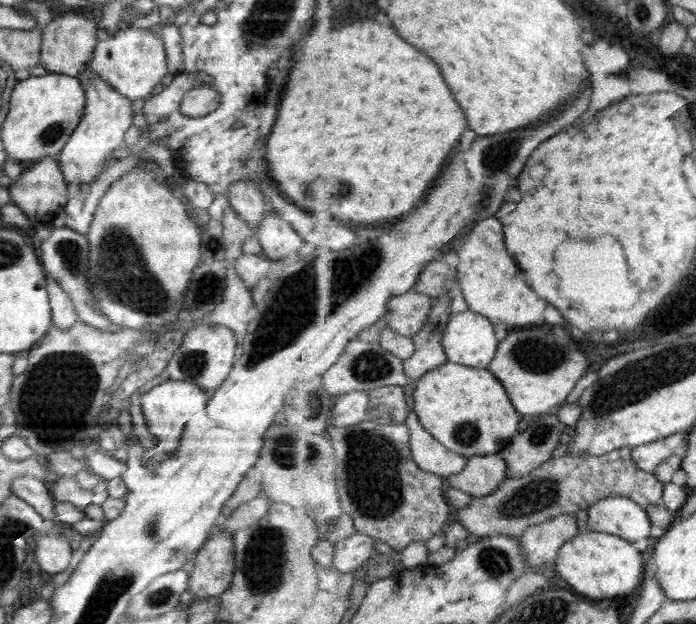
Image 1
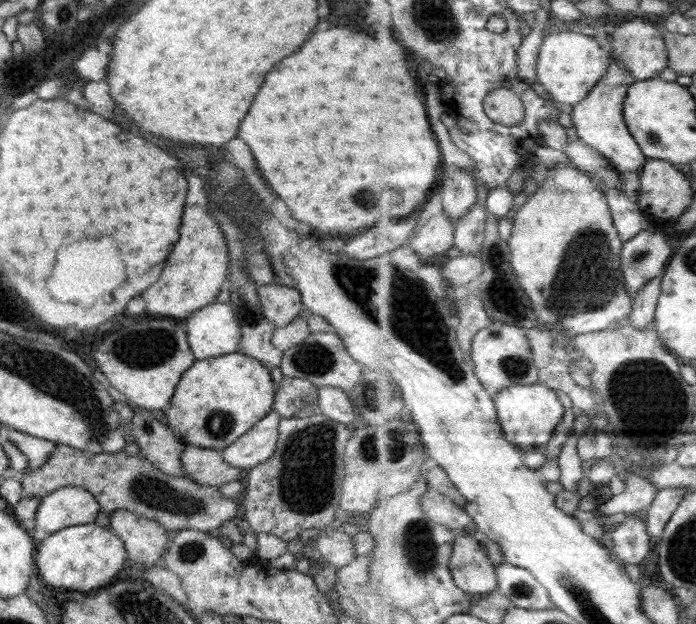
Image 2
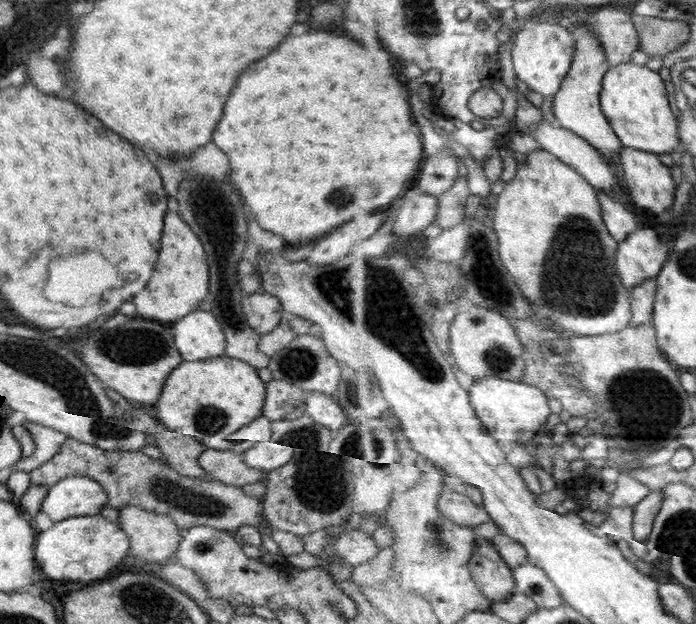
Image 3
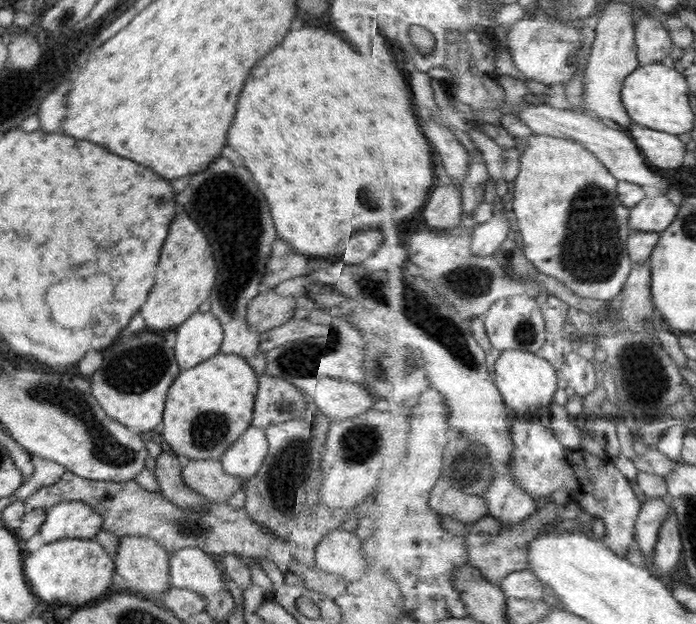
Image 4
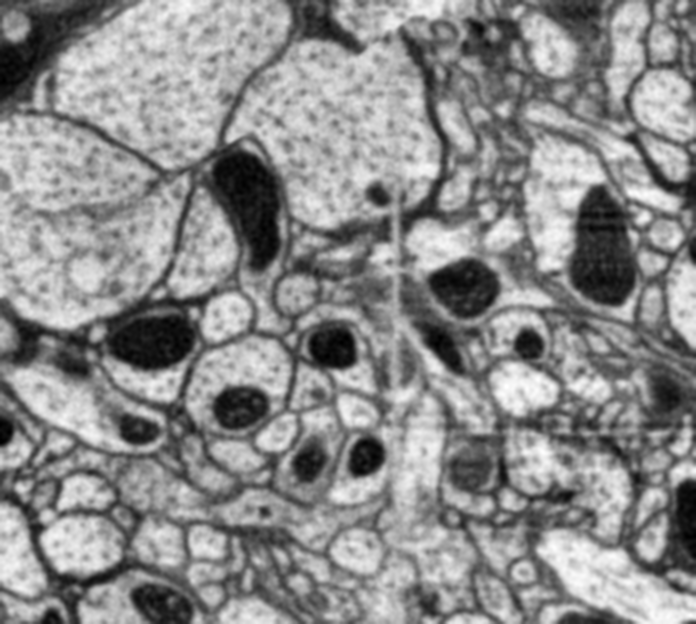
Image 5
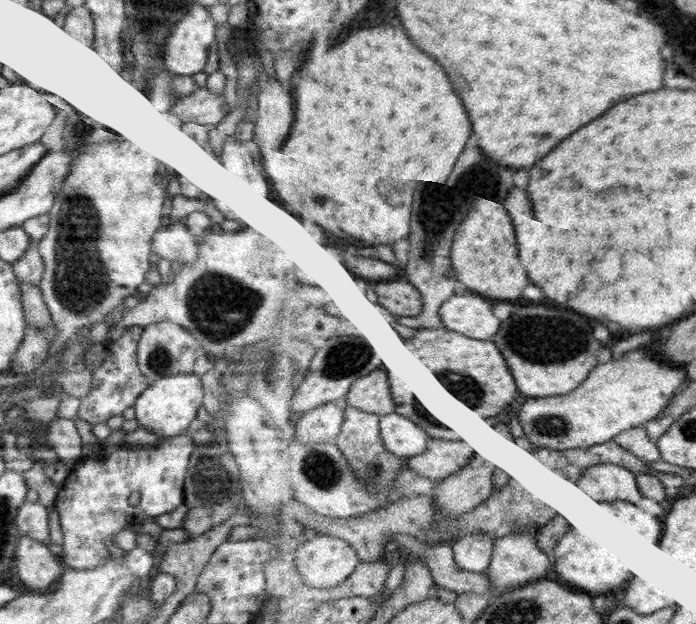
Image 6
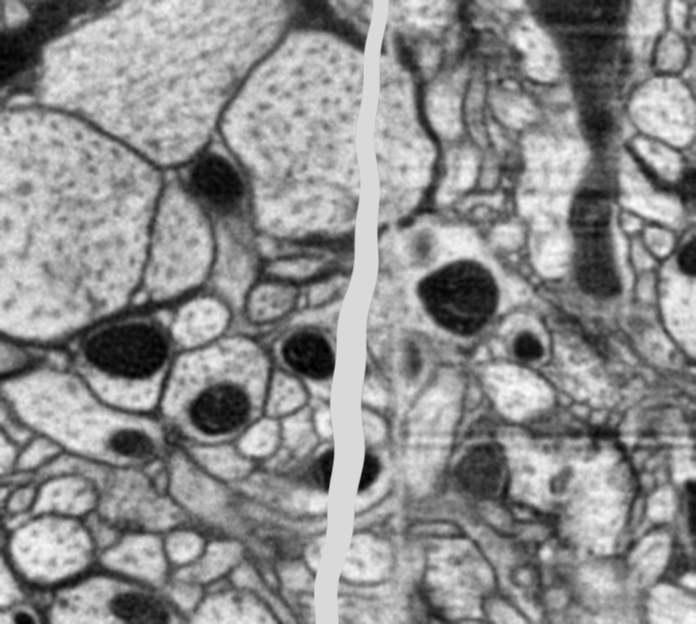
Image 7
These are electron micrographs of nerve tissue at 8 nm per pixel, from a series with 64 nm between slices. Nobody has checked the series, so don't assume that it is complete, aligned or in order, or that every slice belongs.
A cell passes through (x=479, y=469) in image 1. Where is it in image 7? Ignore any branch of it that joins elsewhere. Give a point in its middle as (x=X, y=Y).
(x=225, y=462)

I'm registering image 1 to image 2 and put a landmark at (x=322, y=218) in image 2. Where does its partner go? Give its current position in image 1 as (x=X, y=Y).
(x=384, y=211)

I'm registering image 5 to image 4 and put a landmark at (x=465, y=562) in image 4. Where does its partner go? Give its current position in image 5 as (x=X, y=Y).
(x=477, y=553)

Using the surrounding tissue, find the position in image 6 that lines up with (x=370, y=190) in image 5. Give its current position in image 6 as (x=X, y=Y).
(x=330, y=197)

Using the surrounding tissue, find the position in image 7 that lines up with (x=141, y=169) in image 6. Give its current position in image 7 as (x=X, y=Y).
(x=535, y=164)

